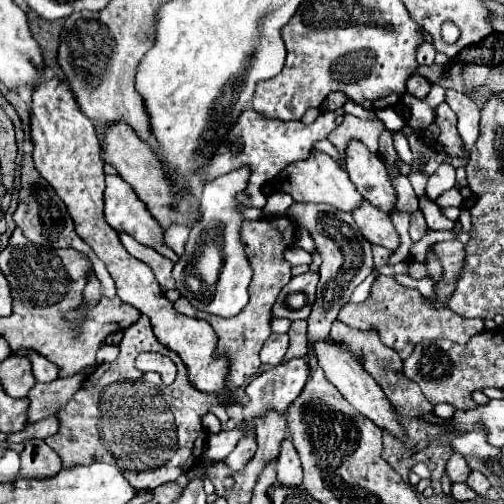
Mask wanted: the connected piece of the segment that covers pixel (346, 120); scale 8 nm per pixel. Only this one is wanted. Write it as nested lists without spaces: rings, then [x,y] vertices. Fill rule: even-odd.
[[[343,115],[343,123],[327,135],[327,139],[335,145],[335,149],[339,151],[339,167],[345,167],[345,149],[351,141],[361,141],[369,151],[377,153],[377,147],[379,147],[379,135],[381,131],[385,129],[385,125],[379,121],[379,119],[373,119],[373,121],[363,121],[363,119],[357,119],[353,115]]]

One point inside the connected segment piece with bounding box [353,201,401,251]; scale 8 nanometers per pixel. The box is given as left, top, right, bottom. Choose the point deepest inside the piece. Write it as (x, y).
(376, 227)

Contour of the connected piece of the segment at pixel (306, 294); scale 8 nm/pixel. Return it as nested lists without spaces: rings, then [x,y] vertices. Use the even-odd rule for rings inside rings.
[[[311,271],[291,277],[291,281],[281,289],[277,301],[271,307],[271,317],[285,317],[285,319],[307,319],[311,313],[315,287],[319,277]]]

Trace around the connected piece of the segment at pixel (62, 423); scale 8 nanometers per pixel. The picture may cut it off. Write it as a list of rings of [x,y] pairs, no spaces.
[[[145,315],[123,331],[119,357],[113,363],[97,365],[93,371],[97,373],[97,389],[89,385],[93,373],[87,375],[81,389],[55,413],[59,419],[59,431],[47,437],[45,443],[61,457],[63,469],[111,463],[121,469],[135,489],[153,491],[167,481],[177,481],[179,475],[201,463],[207,437],[201,419],[211,411],[211,405],[219,405],[217,395],[203,393],[189,385],[187,367],[177,357],[177,379],[171,385],[161,387],[161,399],[139,399],[139,395],[135,395],[139,379],[127,381],[127,371],[135,369],[135,357],[143,351],[171,353],[155,339],[149,317]]]

